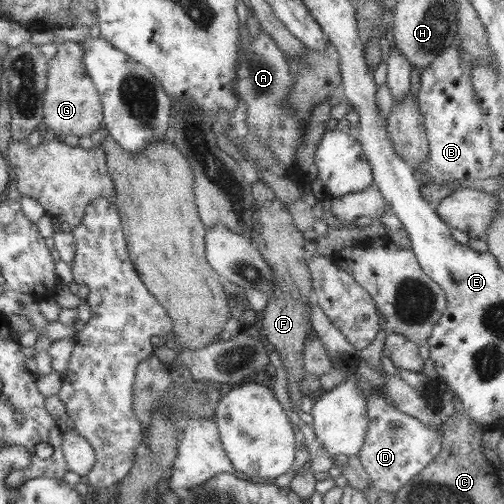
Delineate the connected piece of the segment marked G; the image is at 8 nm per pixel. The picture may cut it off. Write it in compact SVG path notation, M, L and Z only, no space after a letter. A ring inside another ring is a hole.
M63 41L57 44L58 52L48 63L50 66L48 72L48 89L44 98L44 123L45 132L54 137L63 137L66 135L75 135L76 137L86 137L95 134L97 130L104 125L104 103L100 97L100 91L97 90L96 83L90 77L84 63L84 47L73 41Z

